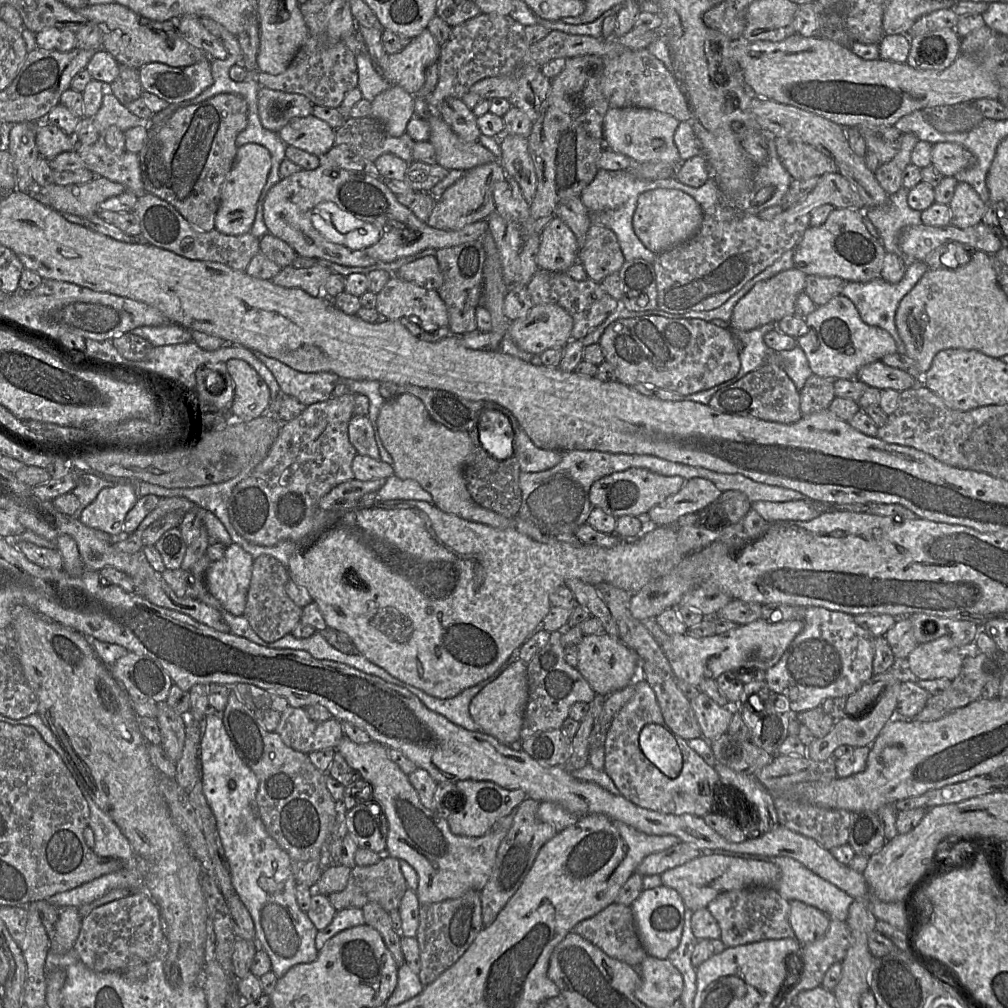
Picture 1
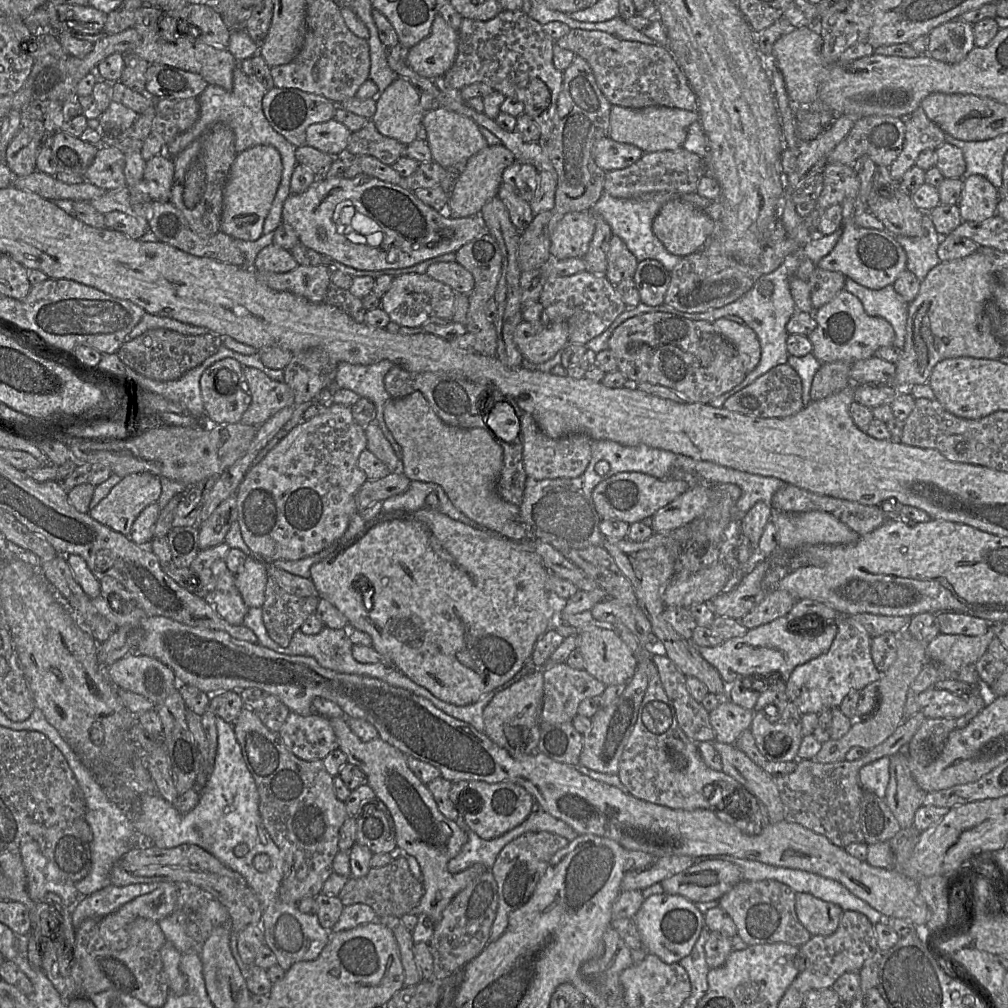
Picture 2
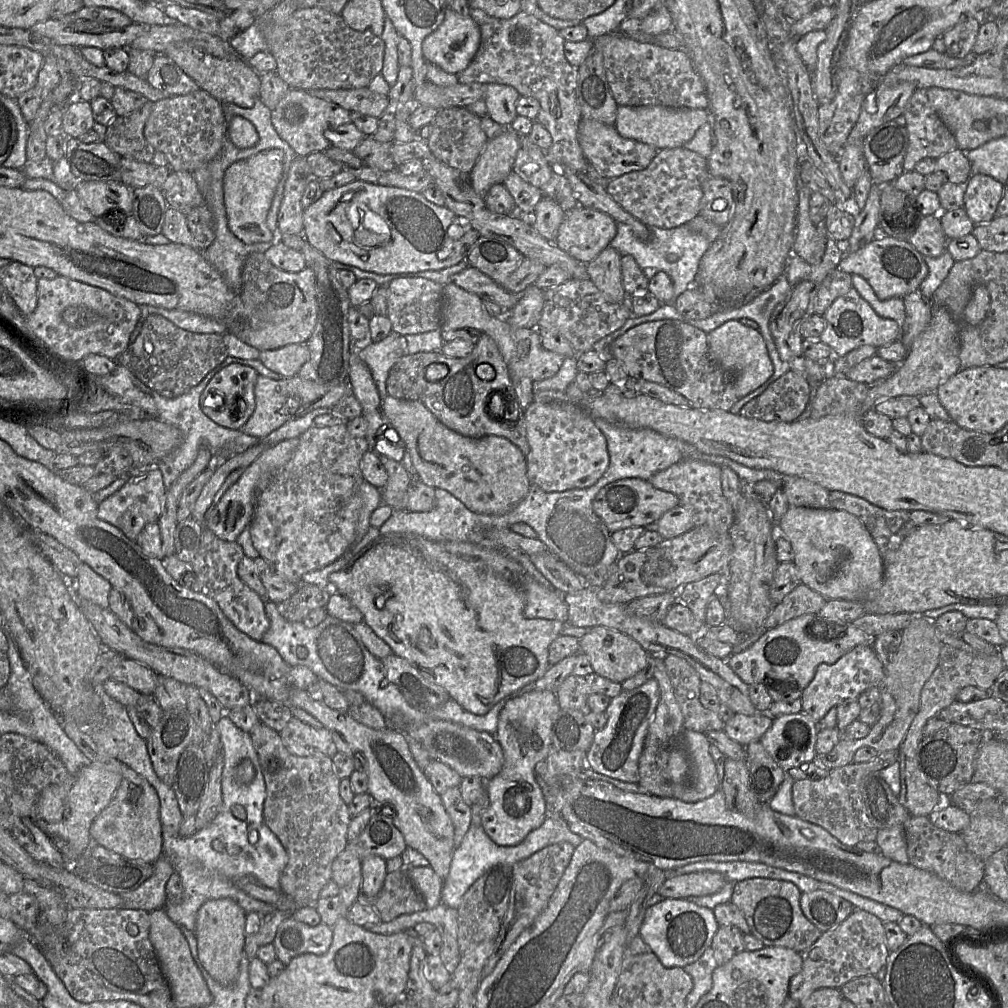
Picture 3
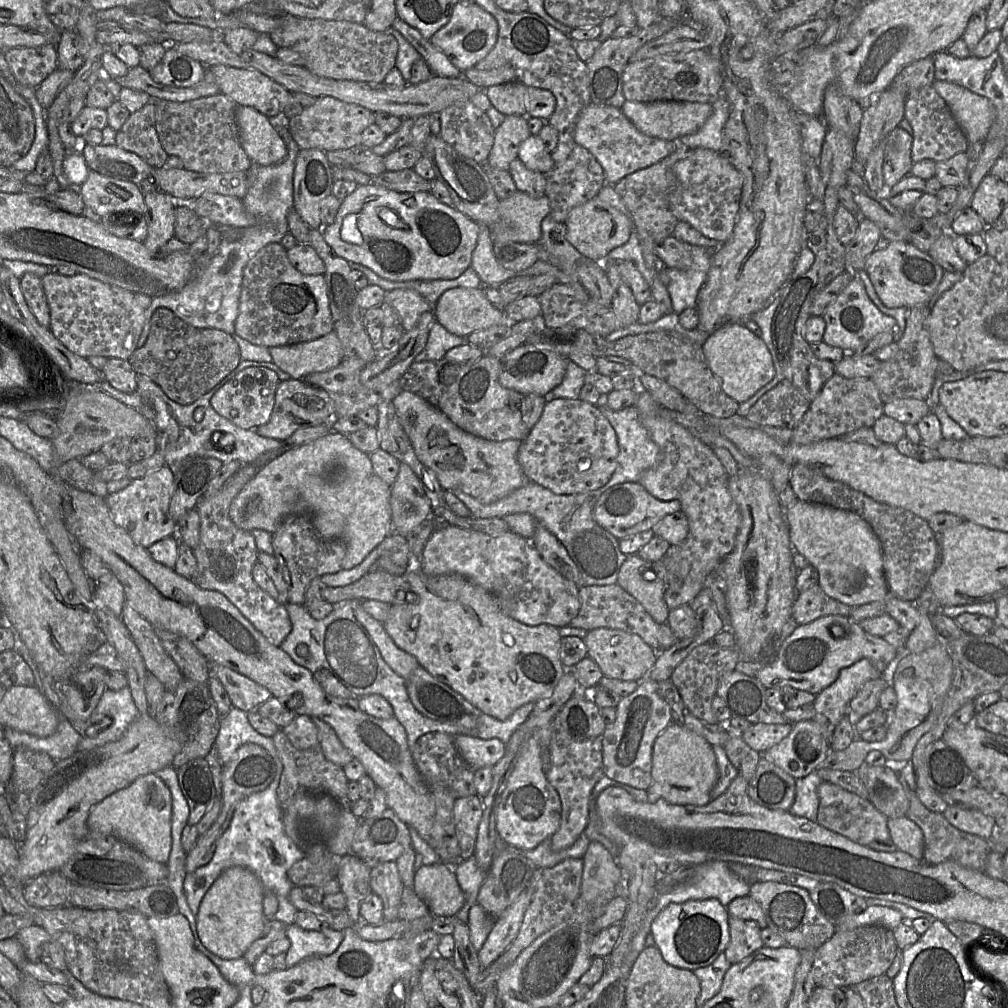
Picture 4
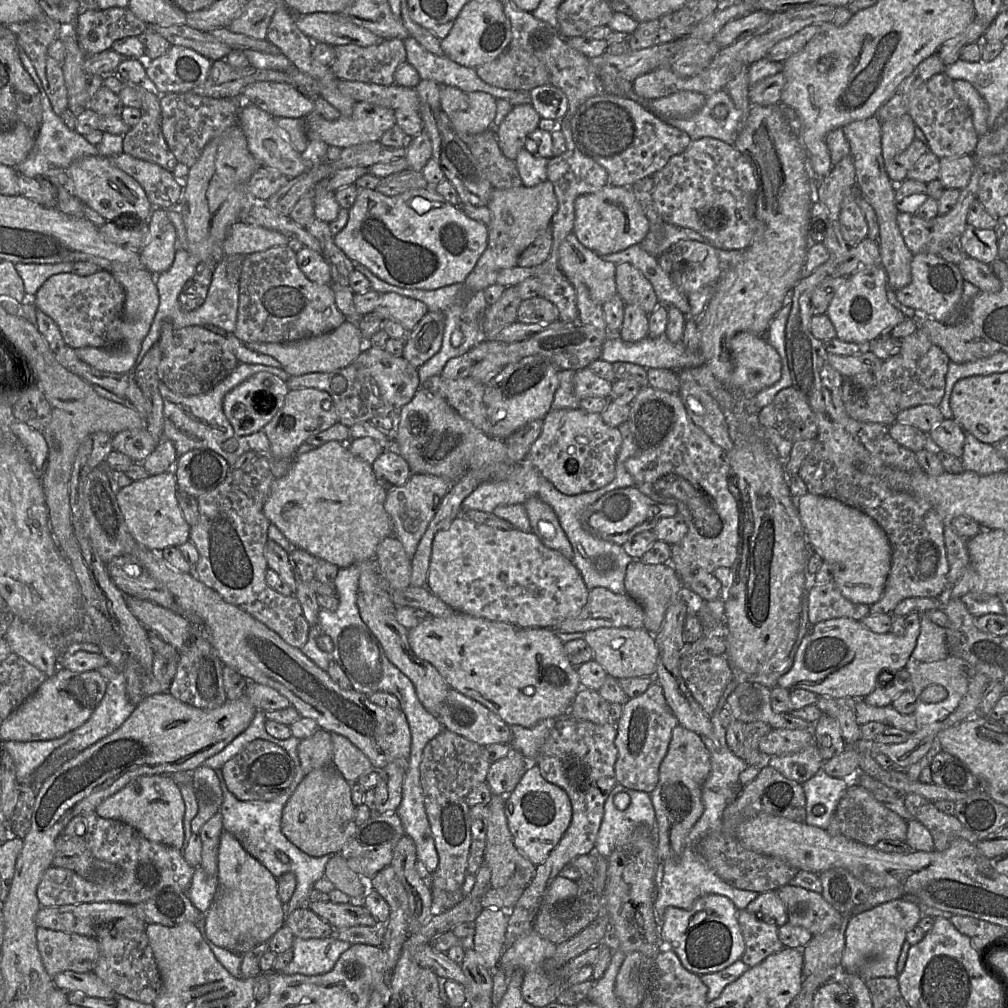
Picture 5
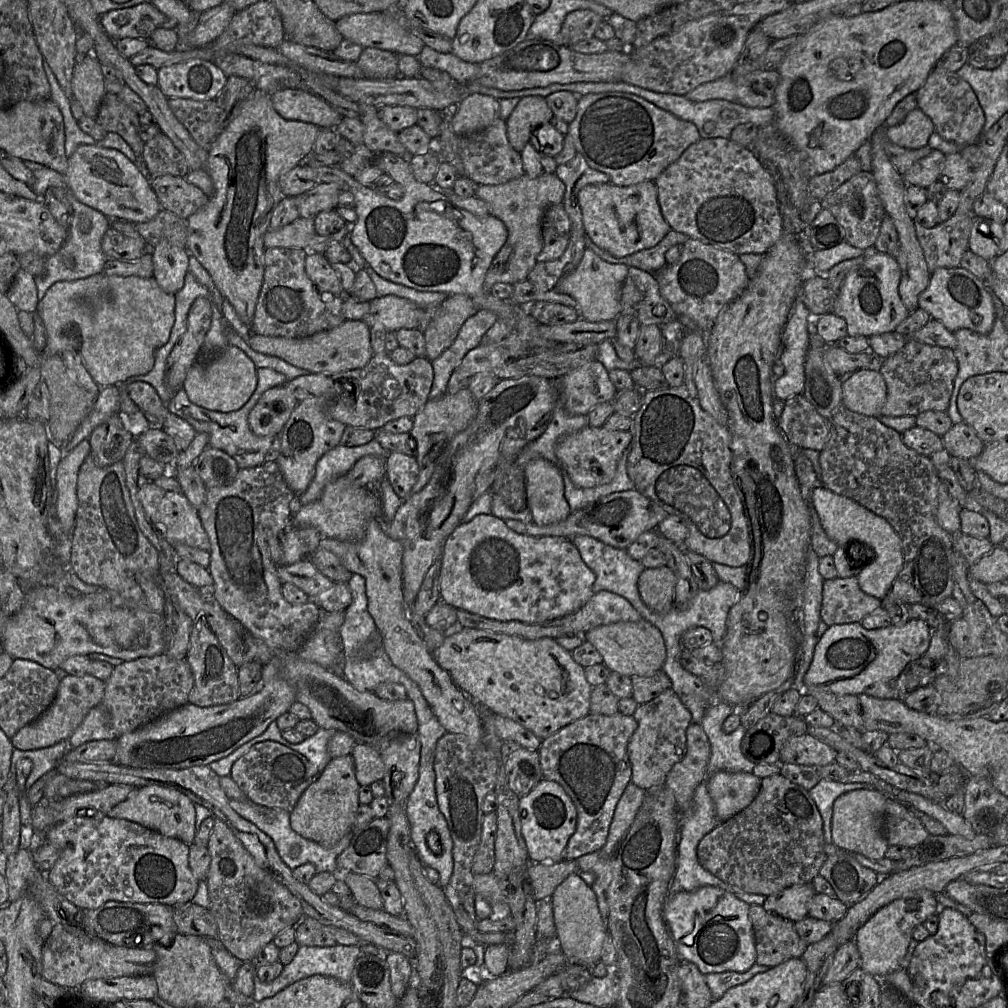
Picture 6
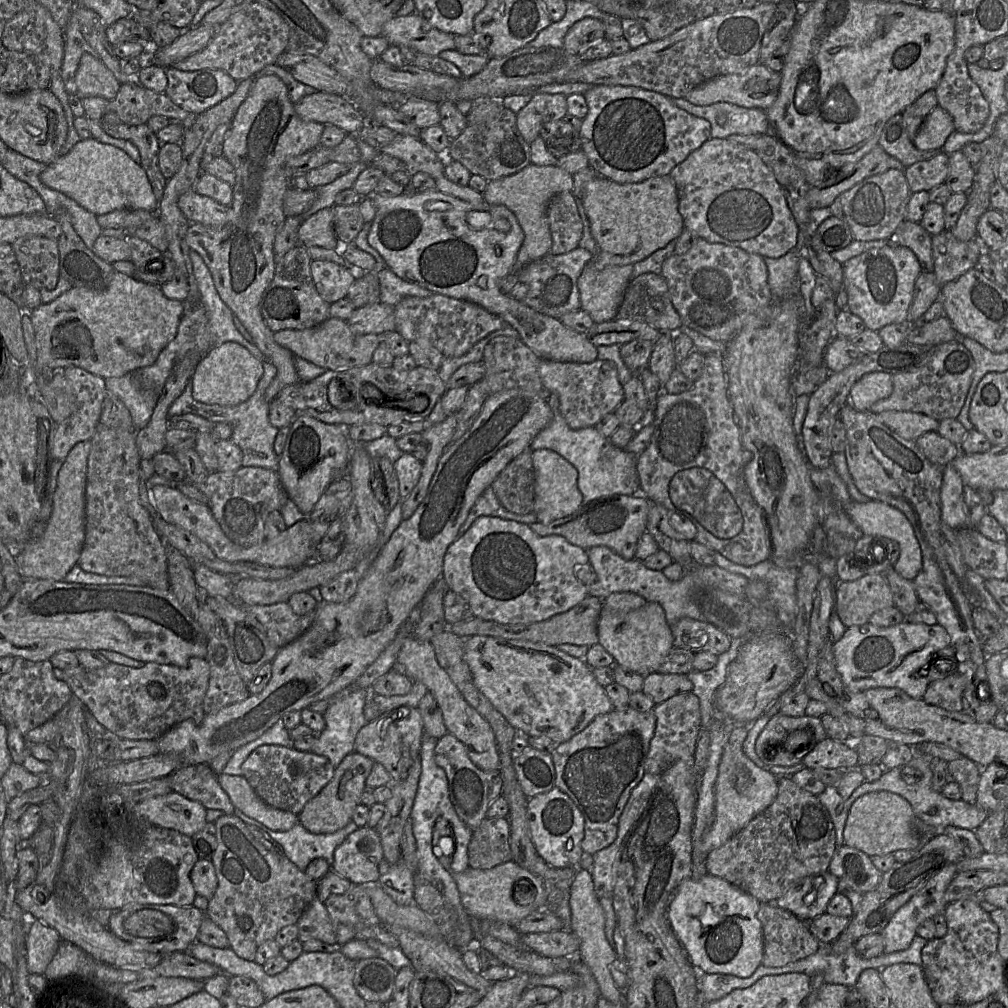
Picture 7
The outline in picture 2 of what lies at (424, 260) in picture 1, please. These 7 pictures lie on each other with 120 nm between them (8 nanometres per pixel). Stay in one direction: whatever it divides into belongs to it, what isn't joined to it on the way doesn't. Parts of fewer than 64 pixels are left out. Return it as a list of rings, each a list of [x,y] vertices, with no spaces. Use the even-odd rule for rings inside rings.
[[[438,262],[430,265],[426,274],[451,287],[454,292],[469,295],[474,288],[472,274],[456,262]]]

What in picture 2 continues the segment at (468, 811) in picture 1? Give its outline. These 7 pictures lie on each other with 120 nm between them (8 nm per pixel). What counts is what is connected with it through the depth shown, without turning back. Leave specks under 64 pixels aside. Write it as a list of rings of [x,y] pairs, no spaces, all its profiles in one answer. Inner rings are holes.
[[[468,781],[468,788],[480,797],[481,808],[473,814],[462,814],[460,823],[466,830],[471,830],[484,840],[498,838],[522,824],[536,809],[533,796],[523,787],[510,783],[487,783]]]

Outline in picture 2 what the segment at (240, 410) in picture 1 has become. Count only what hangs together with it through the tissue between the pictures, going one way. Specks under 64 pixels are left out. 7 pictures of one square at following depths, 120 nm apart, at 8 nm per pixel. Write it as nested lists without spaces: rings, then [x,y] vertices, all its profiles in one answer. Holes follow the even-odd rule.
[[[243,367],[251,403],[240,423],[259,427],[281,409],[294,403],[294,393],[285,382],[270,379],[257,368]]]

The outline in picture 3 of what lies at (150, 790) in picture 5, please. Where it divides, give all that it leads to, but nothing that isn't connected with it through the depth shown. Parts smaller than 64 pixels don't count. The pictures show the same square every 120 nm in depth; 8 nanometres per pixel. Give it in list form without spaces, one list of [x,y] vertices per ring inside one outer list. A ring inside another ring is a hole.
[[[125,767],[121,782],[109,804],[93,820],[92,841],[125,858],[154,864],[162,856],[160,801],[156,790],[141,775]]]

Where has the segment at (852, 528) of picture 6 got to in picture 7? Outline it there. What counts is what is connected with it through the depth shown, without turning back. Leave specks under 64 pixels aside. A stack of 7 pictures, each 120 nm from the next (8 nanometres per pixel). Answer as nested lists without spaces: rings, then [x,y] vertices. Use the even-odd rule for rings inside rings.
[[[852,501],[845,505],[844,511],[866,536],[881,537],[896,543],[899,556],[893,568],[906,579],[913,580],[922,569],[922,553],[914,529],[907,517],[898,509],[879,501],[866,503]]]

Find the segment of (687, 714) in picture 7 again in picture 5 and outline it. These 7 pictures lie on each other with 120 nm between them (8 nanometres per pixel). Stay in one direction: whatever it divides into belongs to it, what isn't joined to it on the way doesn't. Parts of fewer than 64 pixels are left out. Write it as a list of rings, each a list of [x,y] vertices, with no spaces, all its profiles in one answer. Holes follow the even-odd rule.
[[[653,681],[642,695],[628,699],[623,705],[620,719],[616,722],[617,783],[628,789],[650,794],[658,784],[660,764],[668,751],[672,731],[678,725],[679,722],[657,681]]]

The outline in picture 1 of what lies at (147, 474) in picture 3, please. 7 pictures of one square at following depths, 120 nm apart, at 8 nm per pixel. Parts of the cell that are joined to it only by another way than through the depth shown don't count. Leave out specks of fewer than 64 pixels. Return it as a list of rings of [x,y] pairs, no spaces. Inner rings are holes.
[[[119,484],[102,489],[95,500],[81,513],[79,520],[86,526],[120,536],[127,513],[139,497],[134,484]]]

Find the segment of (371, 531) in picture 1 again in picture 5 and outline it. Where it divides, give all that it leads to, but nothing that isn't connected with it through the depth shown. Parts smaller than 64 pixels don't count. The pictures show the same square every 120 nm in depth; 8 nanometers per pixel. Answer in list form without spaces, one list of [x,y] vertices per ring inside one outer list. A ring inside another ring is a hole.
[[[455,612],[448,617],[429,615],[416,627],[409,629],[408,639],[414,653],[419,658],[432,664],[439,671],[450,688],[453,688],[465,696],[468,696],[480,702],[493,713],[498,715],[509,726],[520,725],[523,727],[531,728],[540,721],[546,719],[558,719],[563,716],[568,716],[567,714],[570,710],[571,704],[578,691],[582,688],[577,669],[567,658],[564,651],[564,643],[559,639],[556,631],[553,628],[521,628],[504,622],[491,621],[484,618],[473,617],[465,613]]]

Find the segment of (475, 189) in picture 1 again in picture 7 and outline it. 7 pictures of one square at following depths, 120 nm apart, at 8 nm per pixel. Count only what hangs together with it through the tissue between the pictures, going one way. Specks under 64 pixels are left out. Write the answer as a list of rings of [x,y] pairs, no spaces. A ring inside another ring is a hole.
[[[537,93],[516,113],[516,125],[524,140],[531,143],[546,122],[562,120],[566,115],[566,95]]]

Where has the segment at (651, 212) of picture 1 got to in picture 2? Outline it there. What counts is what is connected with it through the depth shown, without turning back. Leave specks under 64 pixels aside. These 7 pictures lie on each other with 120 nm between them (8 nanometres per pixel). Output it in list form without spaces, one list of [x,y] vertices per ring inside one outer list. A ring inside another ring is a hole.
[[[680,200],[665,203],[652,224],[653,233],[666,250],[680,257],[702,249],[715,228],[716,222],[705,212]]]

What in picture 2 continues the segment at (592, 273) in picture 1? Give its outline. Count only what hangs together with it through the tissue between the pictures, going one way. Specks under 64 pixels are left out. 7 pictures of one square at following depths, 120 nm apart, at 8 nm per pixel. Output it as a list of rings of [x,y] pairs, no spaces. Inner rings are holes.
[[[612,235],[607,253],[605,278],[612,285],[616,285],[622,280],[630,280],[635,273],[637,264],[638,260],[628,250],[624,242],[619,237]]]

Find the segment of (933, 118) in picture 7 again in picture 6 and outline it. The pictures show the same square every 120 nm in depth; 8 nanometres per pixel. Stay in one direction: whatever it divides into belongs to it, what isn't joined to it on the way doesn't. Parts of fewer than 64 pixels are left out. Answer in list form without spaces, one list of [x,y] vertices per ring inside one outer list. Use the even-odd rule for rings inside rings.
[[[919,108],[910,111],[900,124],[885,127],[886,138],[897,146],[907,149],[927,145],[934,131],[933,122]]]

